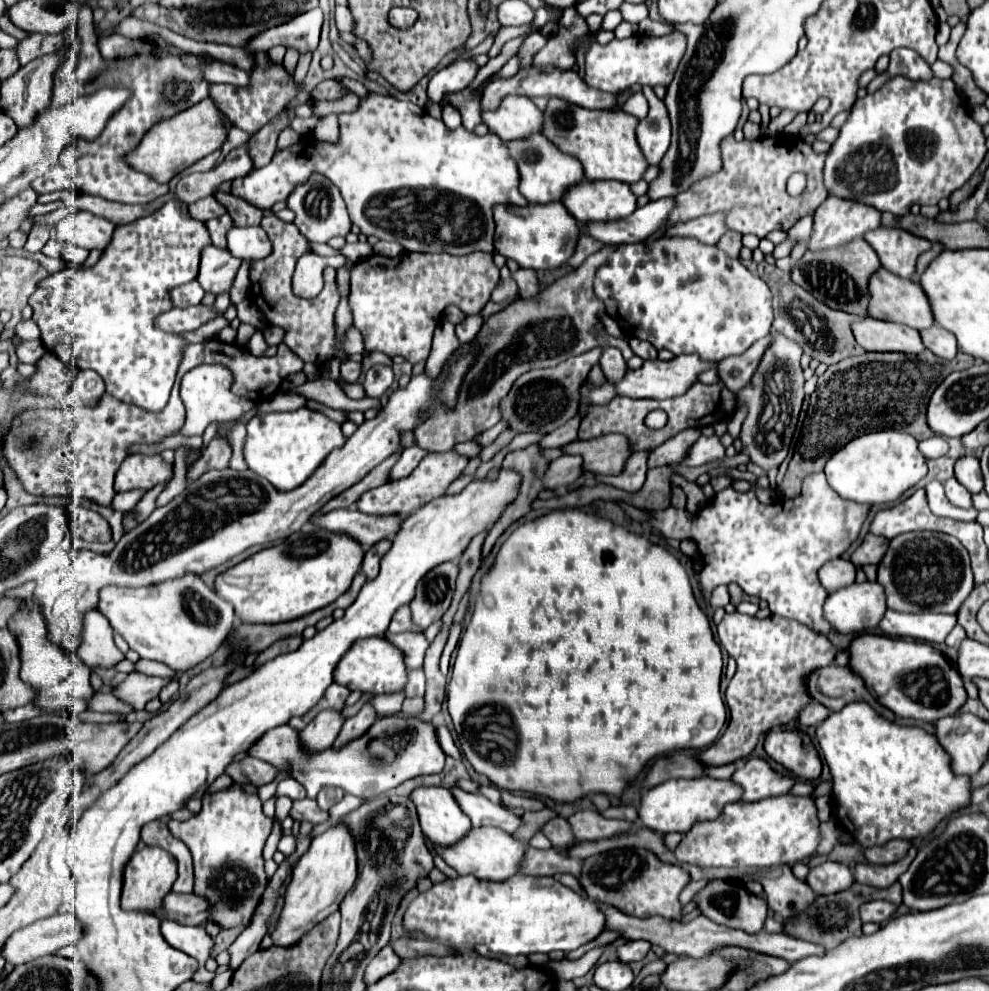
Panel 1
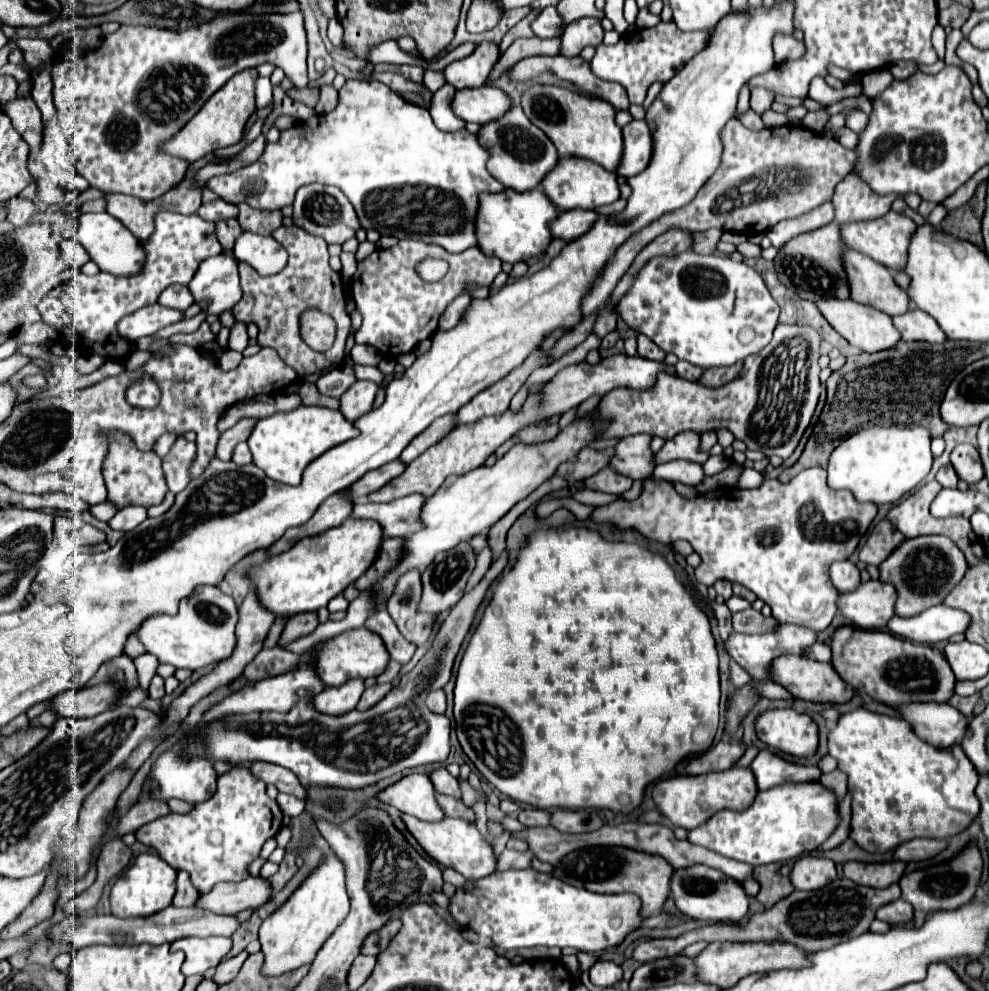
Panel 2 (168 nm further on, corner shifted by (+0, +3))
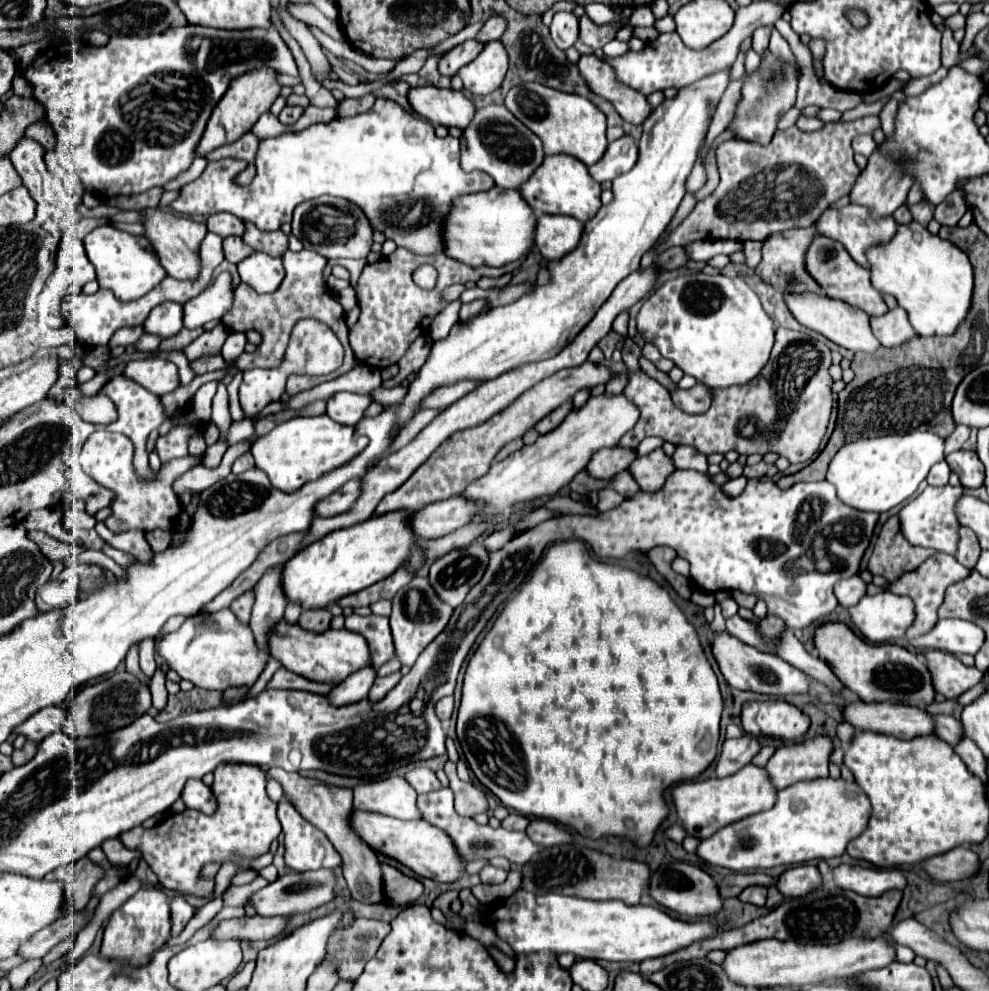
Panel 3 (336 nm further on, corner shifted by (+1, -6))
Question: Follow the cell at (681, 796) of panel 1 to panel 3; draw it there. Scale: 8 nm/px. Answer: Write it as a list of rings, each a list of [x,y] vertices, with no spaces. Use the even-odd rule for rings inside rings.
[[[746,765],[738,773],[724,777],[724,779],[706,779],[706,781],[686,781],[678,783],[672,789],[672,801],[678,813],[678,819],[688,835],[696,839],[708,839],[718,829],[740,821],[748,815],[766,811],[776,801],[776,791],[768,781],[768,775],[764,769]]]

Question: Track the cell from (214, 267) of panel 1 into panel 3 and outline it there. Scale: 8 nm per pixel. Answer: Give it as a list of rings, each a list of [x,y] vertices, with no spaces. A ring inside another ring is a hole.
[[[220,273],[194,299],[184,303],[184,327],[196,329],[208,321],[220,321],[232,309],[232,275]]]

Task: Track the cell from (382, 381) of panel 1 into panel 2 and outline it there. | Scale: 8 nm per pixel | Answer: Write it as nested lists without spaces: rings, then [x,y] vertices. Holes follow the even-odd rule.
[[[357,380],[339,398],[339,410],[341,410],[341,414],[349,422],[355,422],[359,416],[363,416],[365,412],[371,410],[373,400],[375,400],[375,392],[377,392],[377,384],[375,382]]]

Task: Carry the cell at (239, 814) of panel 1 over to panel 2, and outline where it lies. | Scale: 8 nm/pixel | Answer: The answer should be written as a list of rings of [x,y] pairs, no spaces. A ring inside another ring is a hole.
[[[233,766],[229,772],[225,772],[217,778],[217,792],[209,800],[195,804],[193,810],[187,814],[171,812],[167,816],[161,816],[161,818],[141,826],[135,832],[135,838],[145,846],[155,848],[157,854],[177,872],[185,870],[189,874],[189,880],[197,888],[197,892],[205,894],[205,892],[211,892],[211,888],[217,882],[231,882],[231,880],[247,878],[249,876],[247,866],[259,856],[267,838],[271,838],[279,832],[281,822],[283,822],[283,814],[281,814],[277,802],[267,796],[265,784],[261,784],[261,780],[257,776],[253,776],[247,766]]]

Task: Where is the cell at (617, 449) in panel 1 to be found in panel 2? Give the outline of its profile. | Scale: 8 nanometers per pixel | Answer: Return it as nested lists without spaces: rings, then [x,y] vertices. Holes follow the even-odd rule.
[[[635,434],[623,438],[615,446],[611,468],[633,480],[649,478],[655,468],[655,454],[651,452],[651,440],[653,438],[649,434]]]

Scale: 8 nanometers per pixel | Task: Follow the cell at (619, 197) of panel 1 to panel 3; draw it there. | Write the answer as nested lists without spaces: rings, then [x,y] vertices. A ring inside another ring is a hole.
[[[564,155],[546,157],[546,161],[540,165],[540,169],[536,169],[532,179],[528,179],[520,187],[520,193],[538,215],[544,213],[568,215],[568,217],[576,217],[582,223],[590,221],[596,215],[596,211],[602,207],[600,183],[592,181],[586,165],[580,165],[580,161],[576,161],[574,157],[564,157]]]

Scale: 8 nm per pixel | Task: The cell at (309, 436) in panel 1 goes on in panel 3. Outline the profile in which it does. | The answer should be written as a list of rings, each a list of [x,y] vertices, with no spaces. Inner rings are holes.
[[[328,415],[318,417],[292,417],[276,425],[264,437],[258,437],[252,445],[256,467],[262,469],[270,483],[280,491],[298,491],[306,481],[314,481],[320,475],[354,459],[368,445],[368,437],[354,439],[354,427],[340,425]]]

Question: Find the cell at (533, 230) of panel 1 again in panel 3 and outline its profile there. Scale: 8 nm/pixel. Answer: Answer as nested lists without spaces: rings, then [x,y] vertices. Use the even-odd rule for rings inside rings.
[[[490,189],[486,193],[464,195],[454,201],[444,227],[446,255],[466,265],[502,267],[528,255],[534,247],[536,213],[522,199],[518,189]]]

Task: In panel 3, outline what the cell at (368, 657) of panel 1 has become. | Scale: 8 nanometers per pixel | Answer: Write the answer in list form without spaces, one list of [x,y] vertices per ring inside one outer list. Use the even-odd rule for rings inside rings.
[[[284,619],[272,631],[268,641],[268,651],[286,669],[302,677],[308,677],[310,681],[316,681],[316,683],[340,685],[354,671],[360,671],[372,665],[368,643],[358,633],[352,633],[348,629],[338,629],[338,631],[328,629],[324,633],[312,633],[312,631],[304,631],[298,625],[288,625]]]

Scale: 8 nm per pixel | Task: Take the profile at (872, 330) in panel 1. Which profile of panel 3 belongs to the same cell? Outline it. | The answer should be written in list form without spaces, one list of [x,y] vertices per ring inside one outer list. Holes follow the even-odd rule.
[[[802,293],[802,295],[786,295],[786,303],[792,311],[792,315],[796,317],[798,323],[802,323],[804,327],[822,333],[824,337],[828,337],[830,341],[834,341],[836,345],[850,349],[854,353],[862,351],[862,353],[876,353],[876,349],[880,349],[880,341],[876,341],[872,329],[870,329],[870,315],[860,311],[858,307],[852,307],[844,301],[826,297],[826,295],[814,295],[814,293]]]

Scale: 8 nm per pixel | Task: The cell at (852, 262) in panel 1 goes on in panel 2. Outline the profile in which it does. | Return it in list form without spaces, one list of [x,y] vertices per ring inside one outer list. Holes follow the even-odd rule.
[[[829,222],[823,228],[791,238],[787,244],[779,248],[777,256],[773,258],[779,282],[811,302],[821,298],[849,298],[847,276],[841,266],[841,248],[843,242],[837,222]]]

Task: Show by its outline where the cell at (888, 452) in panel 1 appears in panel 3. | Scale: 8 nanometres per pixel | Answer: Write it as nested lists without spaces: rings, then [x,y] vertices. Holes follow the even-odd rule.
[[[912,431],[906,435],[884,435],[858,439],[844,445],[830,461],[826,479],[836,487],[840,501],[858,509],[884,513],[910,499],[926,479],[930,467],[944,457],[944,441],[930,431]]]

